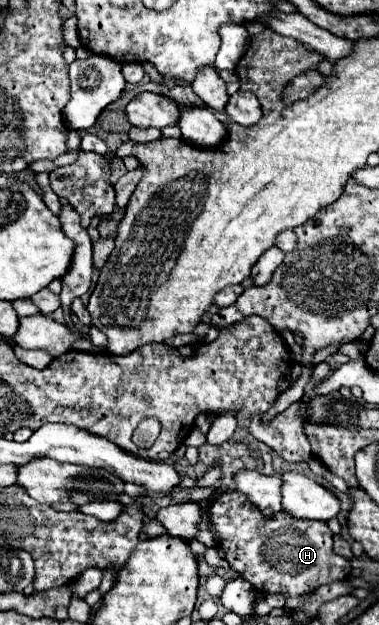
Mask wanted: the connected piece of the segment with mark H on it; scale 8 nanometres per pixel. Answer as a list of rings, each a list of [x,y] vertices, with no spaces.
[[[221,493],[217,499],[209,505],[209,517],[211,517],[211,529],[219,541],[217,551],[223,555],[223,559],[231,565],[233,571],[237,571],[243,579],[247,579],[257,591],[261,593],[283,593],[287,597],[313,593],[317,587],[333,581],[341,581],[351,573],[351,561],[337,555],[333,551],[333,539],[331,531],[325,521],[303,521],[295,519],[285,511],[275,513],[273,517],[265,517],[247,501],[241,497],[241,493]]]

